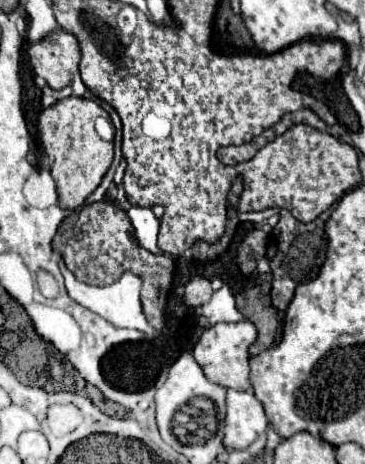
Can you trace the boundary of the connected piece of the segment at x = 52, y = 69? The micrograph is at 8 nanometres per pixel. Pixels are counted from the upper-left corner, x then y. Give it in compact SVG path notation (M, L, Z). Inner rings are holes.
M59 28L49 34L49 38L33 42L33 46L27 48L27 56L35 74L45 78L51 88L61 90L69 86L73 74L77 74L81 50L77 38Z

